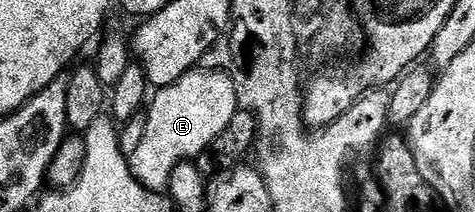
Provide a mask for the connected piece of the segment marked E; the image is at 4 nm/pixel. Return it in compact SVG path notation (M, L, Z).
M197 68L182 76L174 84L161 86L151 95L146 106L146 133L142 135L142 144L130 156L132 175L138 179L146 189L153 192L164 192L168 189L170 172L178 168L180 162L195 160L211 147L214 140L222 138L226 124L238 108L234 80L223 69L204 70Z

